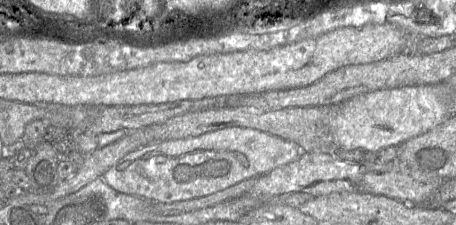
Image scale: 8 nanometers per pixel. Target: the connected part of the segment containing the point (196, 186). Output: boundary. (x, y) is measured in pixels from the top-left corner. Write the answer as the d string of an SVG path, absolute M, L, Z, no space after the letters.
M230 127L196 137L141 147L116 162L102 176L115 191L164 204L209 196L249 178L287 165L303 151L290 141L252 128Z

